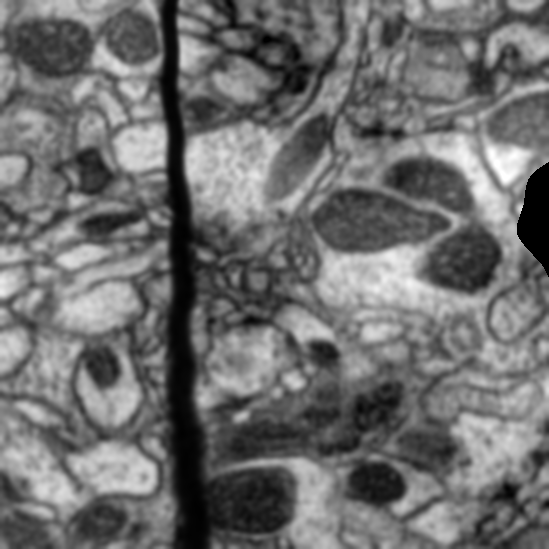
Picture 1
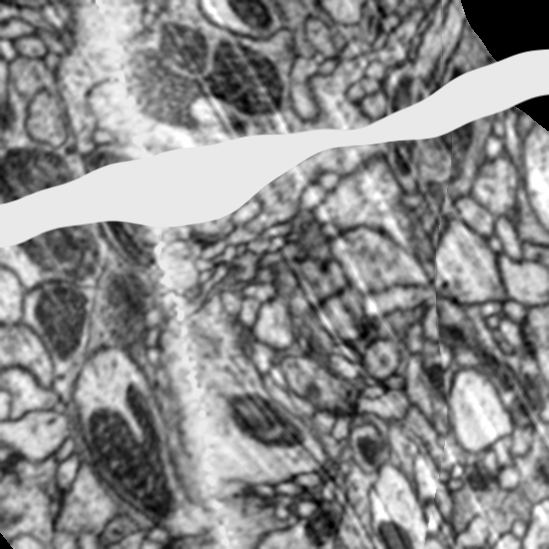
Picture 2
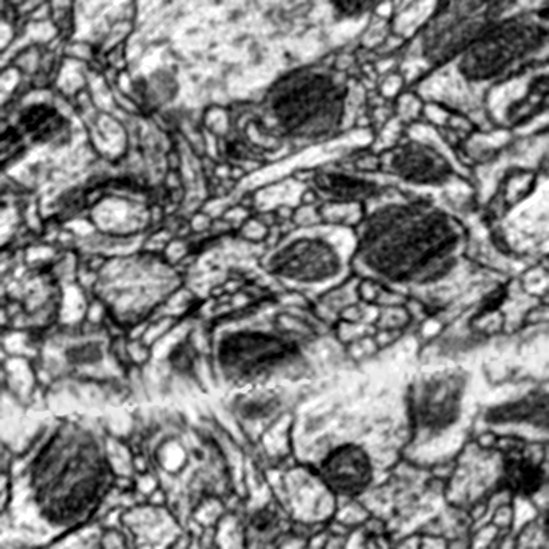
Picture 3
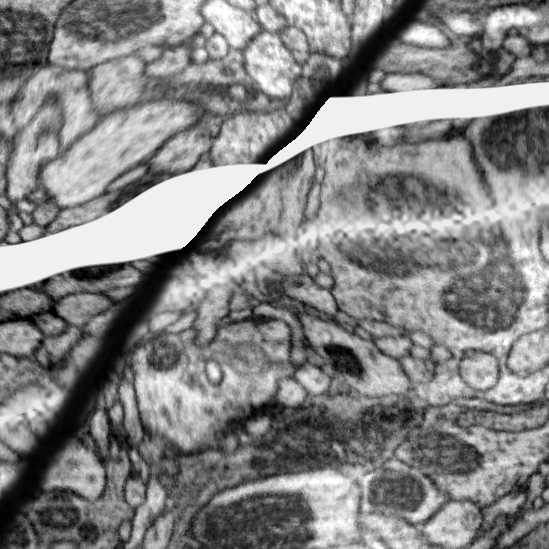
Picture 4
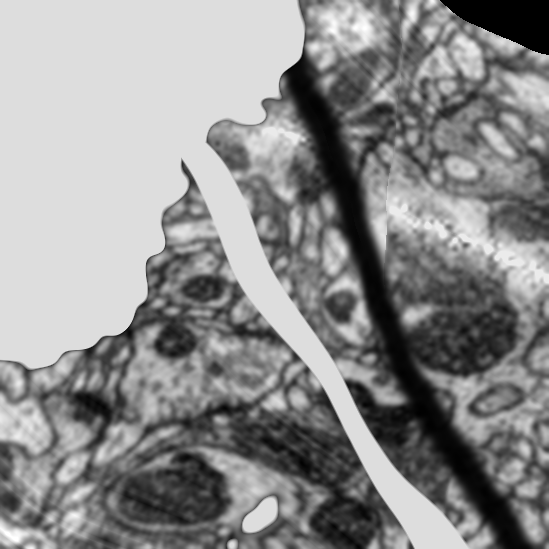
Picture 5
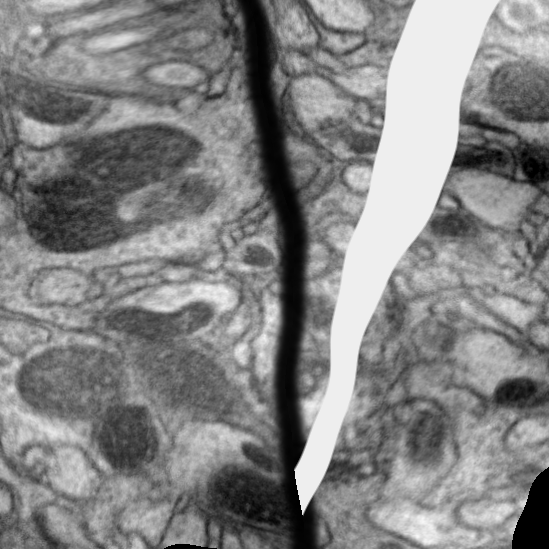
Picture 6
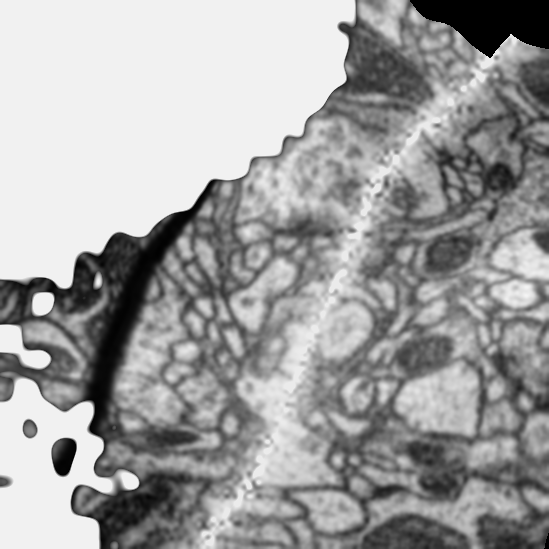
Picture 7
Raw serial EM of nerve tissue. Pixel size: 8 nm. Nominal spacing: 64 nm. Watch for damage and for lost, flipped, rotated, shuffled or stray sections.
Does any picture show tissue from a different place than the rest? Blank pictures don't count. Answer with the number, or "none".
3

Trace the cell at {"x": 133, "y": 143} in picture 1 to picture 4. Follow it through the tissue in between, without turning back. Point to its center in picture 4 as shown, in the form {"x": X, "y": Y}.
{"x": 79, "y": 177}

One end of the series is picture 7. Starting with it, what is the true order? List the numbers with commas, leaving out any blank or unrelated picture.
7, 2, 6, 5, 4, 1

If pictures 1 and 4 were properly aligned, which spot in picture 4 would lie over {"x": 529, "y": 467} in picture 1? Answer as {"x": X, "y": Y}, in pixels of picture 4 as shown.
{"x": 541, "y": 469}

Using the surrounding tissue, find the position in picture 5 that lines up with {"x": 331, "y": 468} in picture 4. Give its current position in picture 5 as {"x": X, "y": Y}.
{"x": 291, "y": 473}

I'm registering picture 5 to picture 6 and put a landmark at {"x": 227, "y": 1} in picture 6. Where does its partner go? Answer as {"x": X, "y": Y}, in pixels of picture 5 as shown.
{"x": 466, "y": 93}

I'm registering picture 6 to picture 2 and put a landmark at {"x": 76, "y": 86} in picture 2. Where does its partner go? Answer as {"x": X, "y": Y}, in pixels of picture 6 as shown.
{"x": 24, "y": 297}

